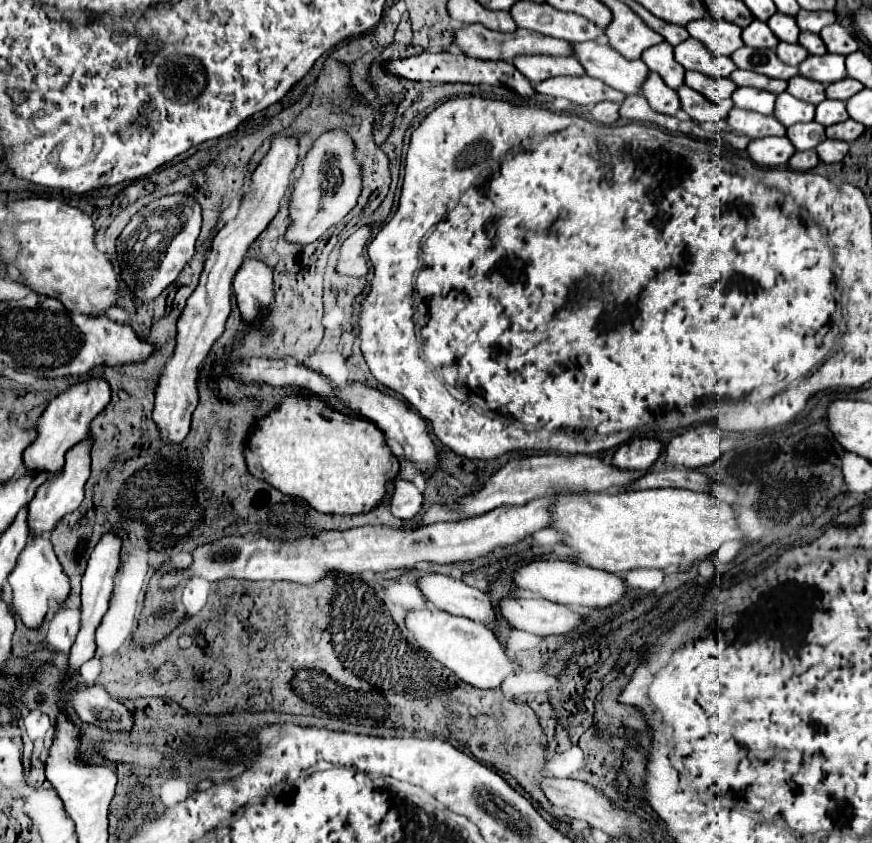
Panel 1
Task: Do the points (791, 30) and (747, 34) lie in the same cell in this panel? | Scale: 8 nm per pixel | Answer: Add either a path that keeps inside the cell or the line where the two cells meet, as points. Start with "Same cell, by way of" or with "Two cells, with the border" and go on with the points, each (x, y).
Two cells, with the border (767, 22), (768, 27), (770, 27), (770, 29), (774, 32), (774, 35), (778, 37), (778, 39), (781, 42)

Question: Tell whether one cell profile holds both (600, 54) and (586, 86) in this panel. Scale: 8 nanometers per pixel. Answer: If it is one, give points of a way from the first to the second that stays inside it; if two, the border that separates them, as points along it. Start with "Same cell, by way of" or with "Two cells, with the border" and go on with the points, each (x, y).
Two cells, with the border (585, 74), (601, 79), (606, 85), (619, 89), (627, 96)

